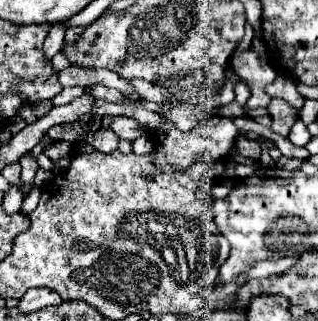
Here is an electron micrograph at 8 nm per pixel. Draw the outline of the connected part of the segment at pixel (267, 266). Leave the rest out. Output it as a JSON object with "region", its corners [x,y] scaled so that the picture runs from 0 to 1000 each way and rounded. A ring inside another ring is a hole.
{"region":[[[940,794],[890,801],[877,813],[814,813],[783,850],[770,850],[770,863],[833,863],[833,857],[858,857],[858,850],[903,844],[921,819],[934,819],[934,807],[940,807]]]}

